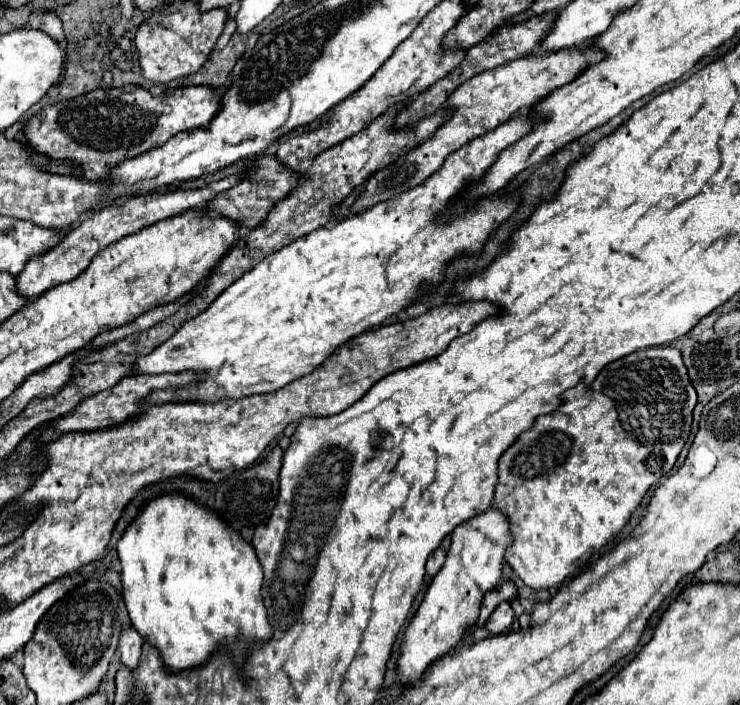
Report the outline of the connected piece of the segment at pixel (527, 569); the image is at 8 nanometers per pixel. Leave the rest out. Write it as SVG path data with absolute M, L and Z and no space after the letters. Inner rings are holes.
M661 346L661 348L637 350L625 358L619 358L619 360L607 364L605 370L599 372L595 382L583 394L569 392L569 400L567 400L567 396L563 396L563 400L565 402L553 414L539 416L535 420L533 428L523 432L517 438L517 442L499 460L499 484L495 490L493 506L497 506L501 512L505 512L509 516L511 532L515 536L515 542L507 550L505 560L507 560L507 564L511 564L515 574L525 582L525 586L529 586L533 590L543 590L543 588L551 588L551 586L559 584L561 580L565 580L571 574L571 564L587 560L595 550L605 546L613 536L617 536L623 530L623 526L631 520L633 512L639 508L647 490L653 484L657 484L675 466L675 460L679 458L679 454L685 446L685 440L689 438L689 432L691 432L691 418L693 418L693 408L697 404L697 392L691 386L687 368L683 366L683 360L681 360L681 352L671 346Z

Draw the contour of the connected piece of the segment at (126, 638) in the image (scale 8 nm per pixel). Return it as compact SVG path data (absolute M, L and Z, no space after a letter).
M129 624L121 630L121 634L119 634L119 654L121 654L121 662L125 666L137 668L141 644L143 644L143 638L141 638L141 634L137 634L133 624Z

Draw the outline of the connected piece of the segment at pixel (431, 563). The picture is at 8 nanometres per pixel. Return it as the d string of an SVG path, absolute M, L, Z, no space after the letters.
M437 548L437 550L429 556L429 560L427 560L427 574L435 576L435 574L441 570L445 558L447 558L447 552L445 552L443 548Z

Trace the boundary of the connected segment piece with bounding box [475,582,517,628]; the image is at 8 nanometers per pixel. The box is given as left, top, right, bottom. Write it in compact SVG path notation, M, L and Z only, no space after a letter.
M513 582L499 584L499 586L495 586L493 590L485 592L485 598L483 598L483 602L481 602L481 614L479 614L479 620L477 620L475 628L481 628L481 626L487 622L487 618L489 618L491 612L495 610L495 606L499 606L499 604L505 602L505 600L513 600L513 598L515 598L515 592L517 592L517 588L515 588Z

